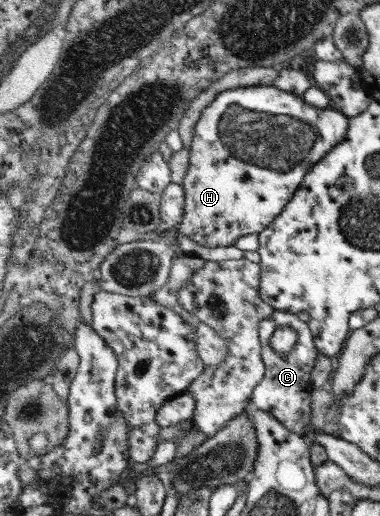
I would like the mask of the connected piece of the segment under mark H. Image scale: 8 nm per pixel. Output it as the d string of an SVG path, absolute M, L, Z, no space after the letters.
M251 85L250 87L240 87L240 89L231 89L219 93L213 102L204 108L201 118L196 125L196 134L194 134L191 150L190 150L190 167L185 175L183 186L186 196L184 206L185 216L180 225L177 225L176 231L186 235L196 243L204 247L230 247L236 245L236 242L245 235L253 233L262 233L266 230L276 218L286 209L288 202L294 197L294 194L300 189L302 181L318 163L327 157L327 153L335 149L340 142L347 137L348 131L351 129L350 117L344 112L330 108L318 108L308 103L303 97L288 93L272 85Z

